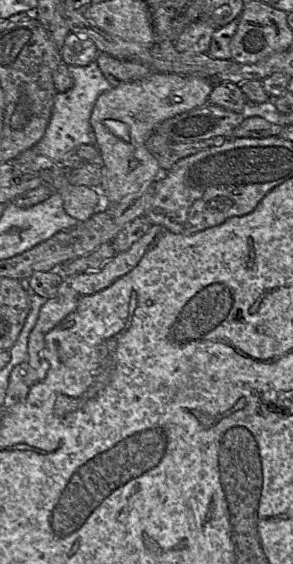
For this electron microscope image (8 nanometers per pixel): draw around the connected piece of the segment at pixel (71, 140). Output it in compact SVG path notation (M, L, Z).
M95 61L86 66L68 65L68 71L74 81L73 87L55 95L49 124L42 139L33 147L38 155L51 159L55 164L59 164L65 154L75 152L80 145L96 145L91 113L98 96L113 88Z

